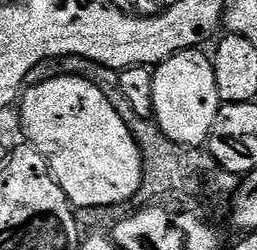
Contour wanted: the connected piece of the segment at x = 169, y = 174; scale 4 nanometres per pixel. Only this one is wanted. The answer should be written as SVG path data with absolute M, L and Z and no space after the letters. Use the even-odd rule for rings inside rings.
M61 56L58 60L47 60L42 66L43 71L49 77L54 76L77 76L102 90L106 94L106 102L118 110L122 122L130 130L134 142L140 151L142 158L142 170L144 177L140 183L140 189L136 192L135 203L140 206L147 205L149 202L160 202L163 196L200 196L205 192L208 196L216 196L219 192L227 190L234 184L232 173L218 166L216 159L203 147L182 146L175 144L156 124L155 119L134 114L134 106L126 102L126 94L122 94L120 89L120 72L114 68L107 68L98 62L90 62L86 58L77 56Z

